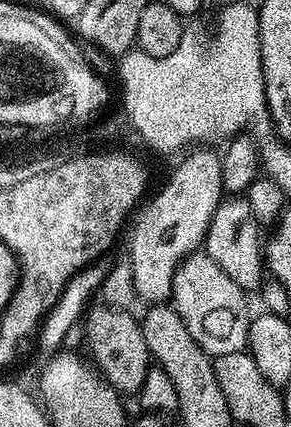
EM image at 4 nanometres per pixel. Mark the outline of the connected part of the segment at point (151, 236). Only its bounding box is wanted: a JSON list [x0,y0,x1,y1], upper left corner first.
[129,148,224,304]

